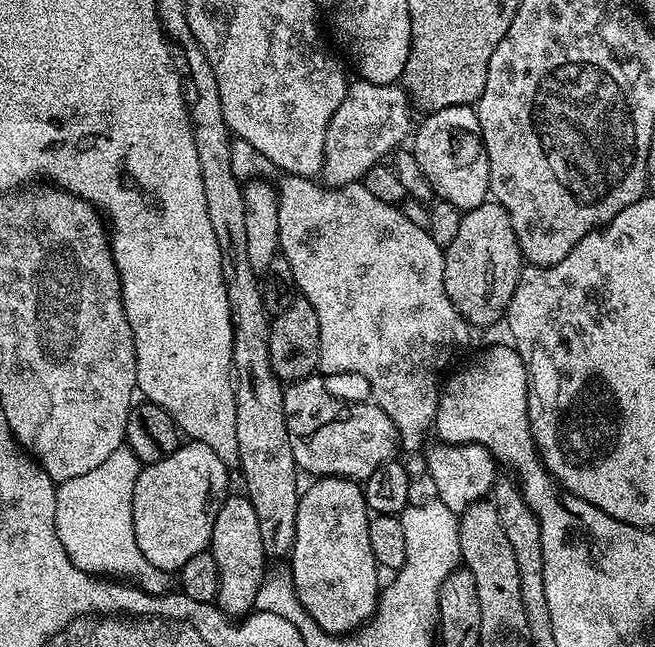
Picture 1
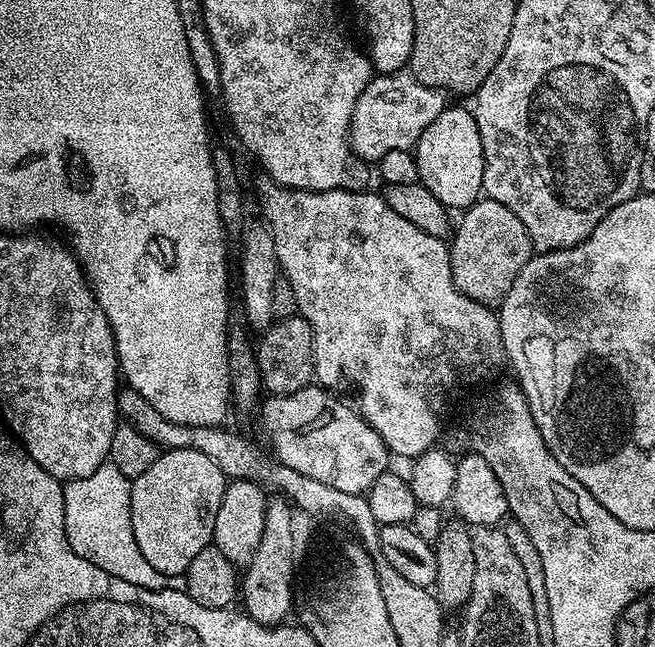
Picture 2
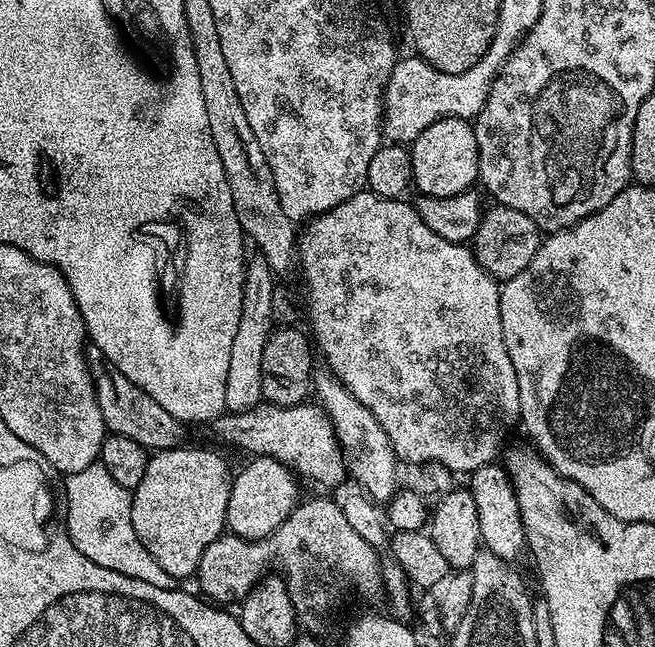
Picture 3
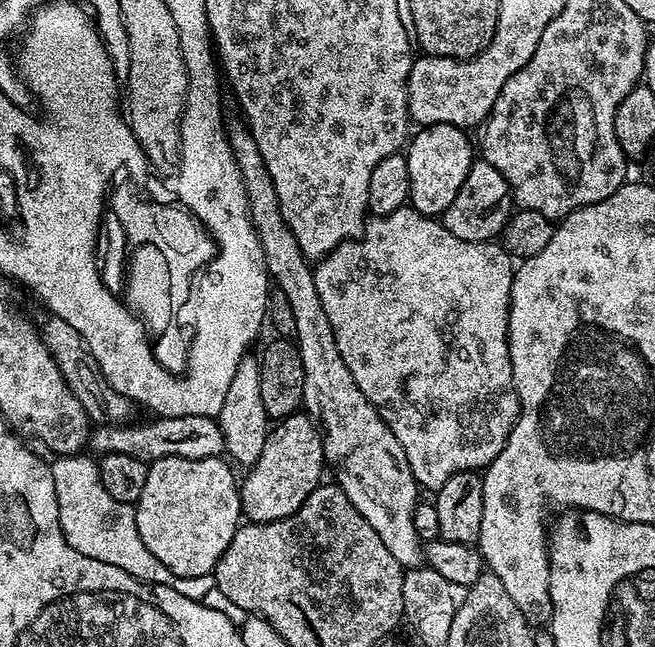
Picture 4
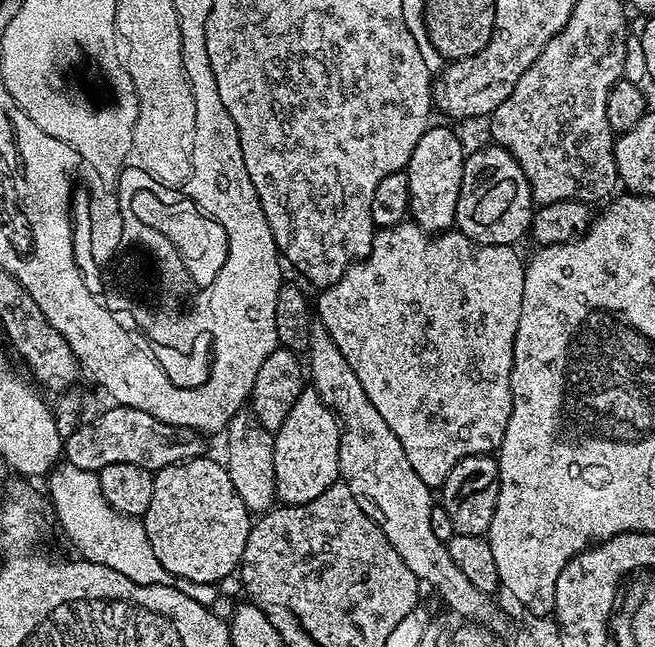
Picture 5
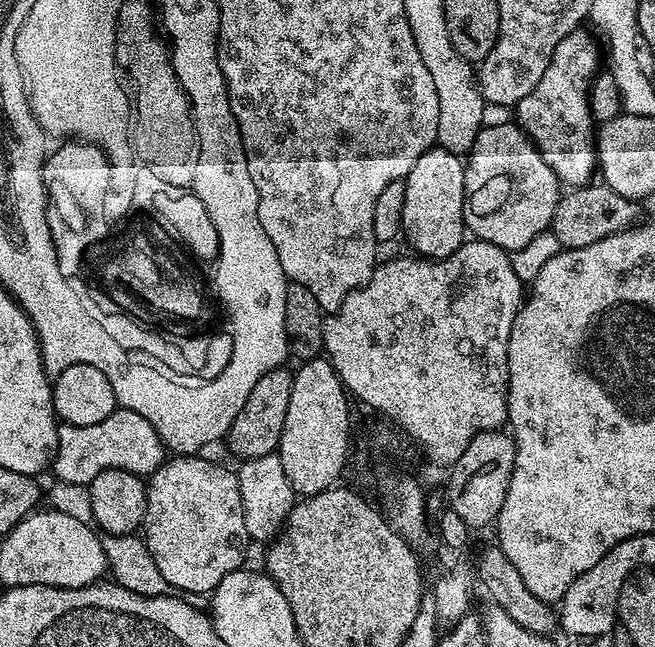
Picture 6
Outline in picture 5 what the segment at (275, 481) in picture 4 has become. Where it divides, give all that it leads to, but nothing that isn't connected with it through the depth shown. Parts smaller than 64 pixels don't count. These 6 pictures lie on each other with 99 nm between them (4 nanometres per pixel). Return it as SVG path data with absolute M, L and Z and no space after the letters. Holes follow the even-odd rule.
M305 387L302 394L298 394L298 402L290 414L286 414L286 422L275 432L274 442L274 478L276 479L276 498L281 505L305 504L318 494L325 492L329 486L340 480L340 463L338 462L338 450L340 449L340 421L322 402L322 398L316 393L316 389Z

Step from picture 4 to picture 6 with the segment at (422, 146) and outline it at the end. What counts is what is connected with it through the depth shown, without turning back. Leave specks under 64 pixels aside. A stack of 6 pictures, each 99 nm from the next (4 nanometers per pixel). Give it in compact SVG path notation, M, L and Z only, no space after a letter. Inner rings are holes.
M433 146L426 150L426 154L422 154L422 158L418 158L418 162L414 162L414 170L410 170L410 174L403 180L406 186L406 202L402 206L402 236L403 239L408 239L408 244L413 253L417 257L426 260L441 260L450 254L454 254L454 250L458 250L466 243L466 229L464 227L464 165L465 161L461 159L457 153L446 150L439 146Z

